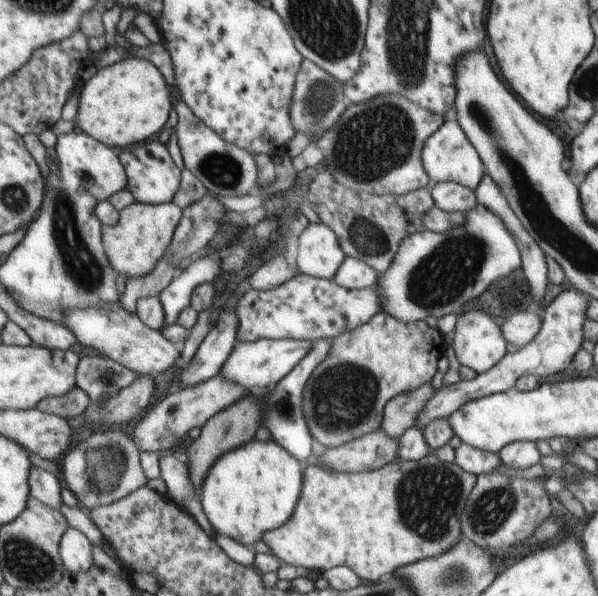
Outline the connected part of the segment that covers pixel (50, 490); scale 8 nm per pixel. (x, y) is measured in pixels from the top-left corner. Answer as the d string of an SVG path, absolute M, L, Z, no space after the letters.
M35 467L29 474L29 485L32 496L53 509L59 509L63 504L60 497L63 483L46 470Z

